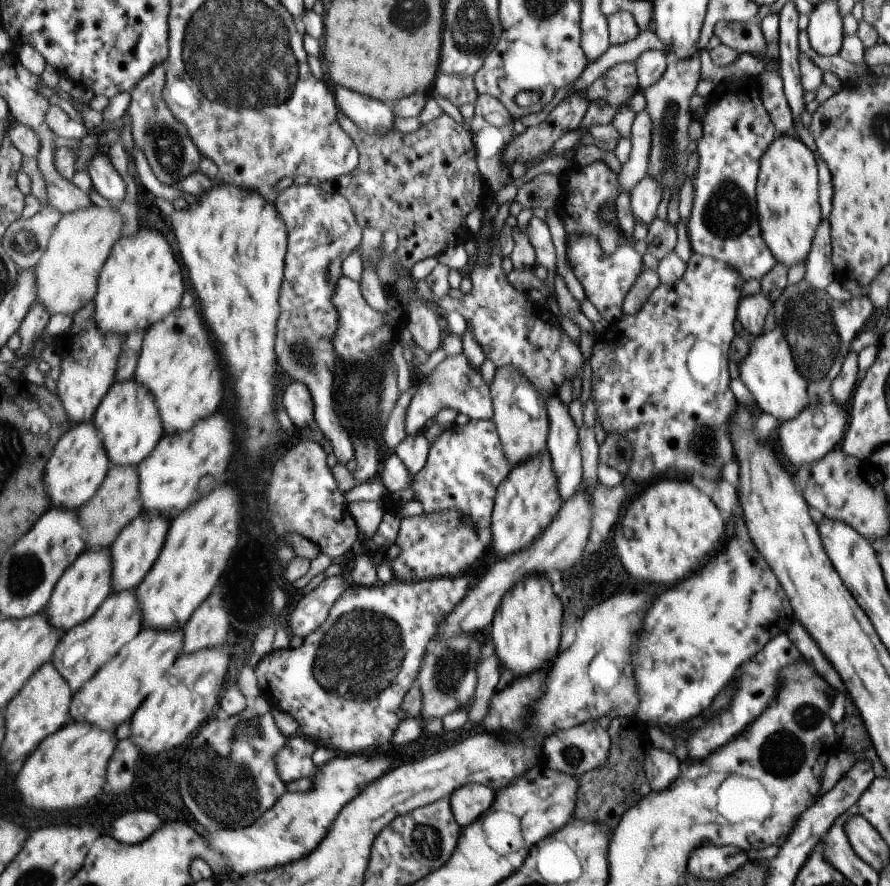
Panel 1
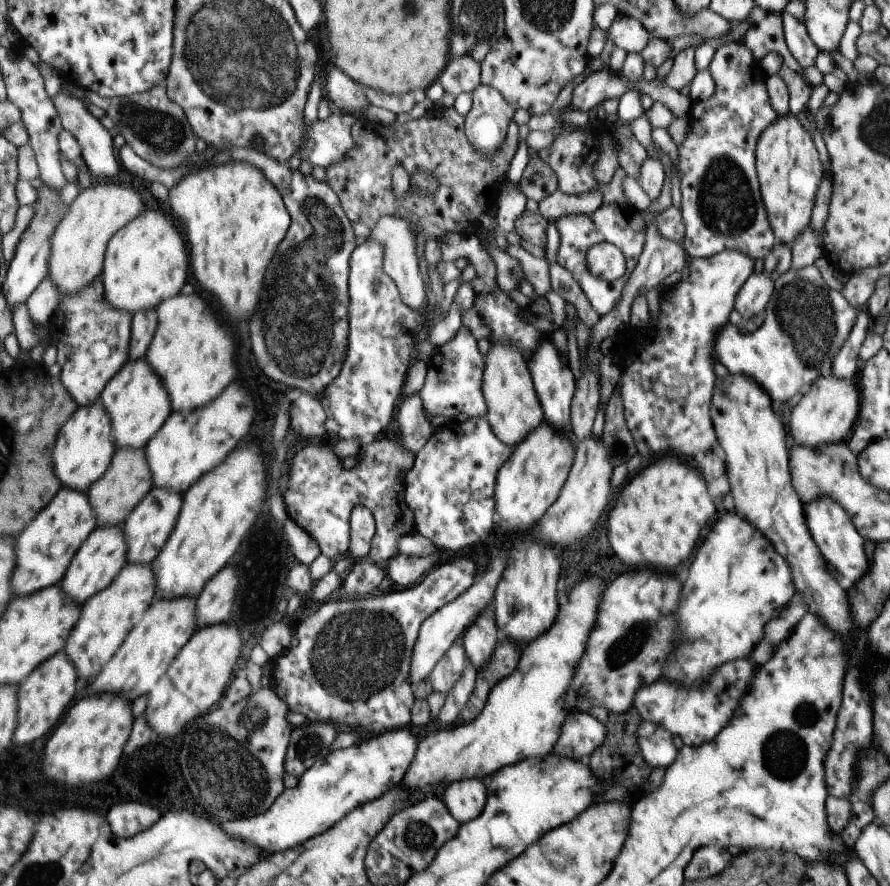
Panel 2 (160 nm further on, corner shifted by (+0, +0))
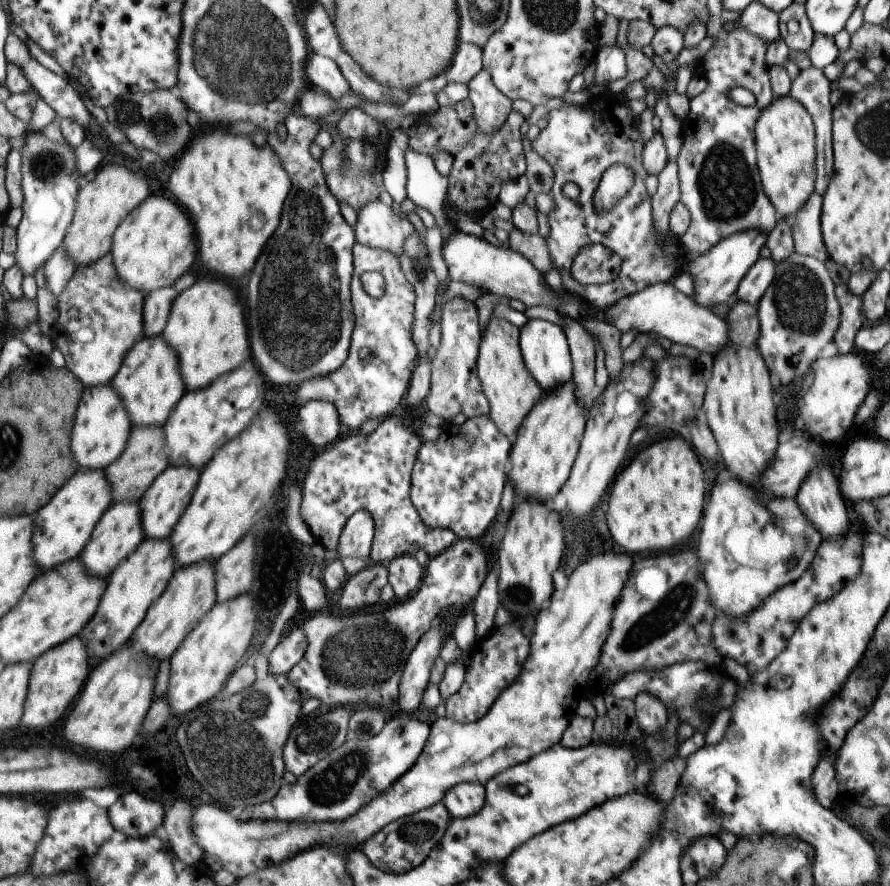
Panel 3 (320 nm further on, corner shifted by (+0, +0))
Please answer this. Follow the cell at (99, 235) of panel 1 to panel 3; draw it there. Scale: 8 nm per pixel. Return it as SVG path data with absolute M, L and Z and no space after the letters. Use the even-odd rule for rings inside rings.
M119 164L105 165L99 169L96 177L80 188L74 221L64 238L63 248L77 266L93 265L111 253L114 234L119 225L149 197L149 194L151 186L145 176L139 176L137 172Z

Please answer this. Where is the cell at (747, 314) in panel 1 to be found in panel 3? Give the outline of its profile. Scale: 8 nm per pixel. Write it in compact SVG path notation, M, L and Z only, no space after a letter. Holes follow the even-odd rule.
M759 257L747 269L732 297L735 300L745 301L756 306L761 295L773 280L774 263L771 258Z

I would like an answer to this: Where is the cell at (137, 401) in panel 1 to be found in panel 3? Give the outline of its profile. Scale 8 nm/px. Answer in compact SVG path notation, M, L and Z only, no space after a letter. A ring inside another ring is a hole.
M163 335L143 337L127 353L122 369L111 382L130 412L132 423L138 426L165 425L179 401L186 396L187 388L182 375L177 351Z

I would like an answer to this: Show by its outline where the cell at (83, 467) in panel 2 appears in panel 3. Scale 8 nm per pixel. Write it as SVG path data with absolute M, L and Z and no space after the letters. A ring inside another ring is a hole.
M113 385L85 388L72 430L72 451L80 468L105 470L117 461L127 448L134 427L123 397Z

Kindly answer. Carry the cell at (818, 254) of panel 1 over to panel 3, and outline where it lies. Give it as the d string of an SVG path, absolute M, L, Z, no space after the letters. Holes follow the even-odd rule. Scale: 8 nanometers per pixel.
M809 65L807 68L800 70L792 79L790 79L790 89L788 95L793 97L805 110L809 113L814 126L815 137L815 180L814 191L821 196L824 193L825 187L828 185L832 173L832 138L831 138L831 109L829 104L829 84L821 69Z

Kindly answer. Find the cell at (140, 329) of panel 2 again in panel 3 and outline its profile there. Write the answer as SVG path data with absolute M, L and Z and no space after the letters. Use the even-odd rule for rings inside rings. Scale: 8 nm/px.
M175 286L155 289L147 294L144 306L145 337L164 334L171 314L171 306L177 296L179 292Z

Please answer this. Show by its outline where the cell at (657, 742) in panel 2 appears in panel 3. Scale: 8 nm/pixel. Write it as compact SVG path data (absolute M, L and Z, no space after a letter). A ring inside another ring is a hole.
M637 694L634 702L634 713L641 732L647 736L658 733L665 726L665 706L653 698L652 694Z

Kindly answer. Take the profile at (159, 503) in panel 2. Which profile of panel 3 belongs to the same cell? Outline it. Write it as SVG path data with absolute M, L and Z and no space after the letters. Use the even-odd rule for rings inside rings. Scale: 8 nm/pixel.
M173 466L162 472L158 480L150 486L150 489L144 494L144 497L139 501L142 507L142 523L144 531L149 537L162 539L171 536L173 528L178 525L181 516L185 514L187 506L191 504L193 500L193 494L195 494L195 488L199 484L202 471L199 472L197 468L193 466Z

